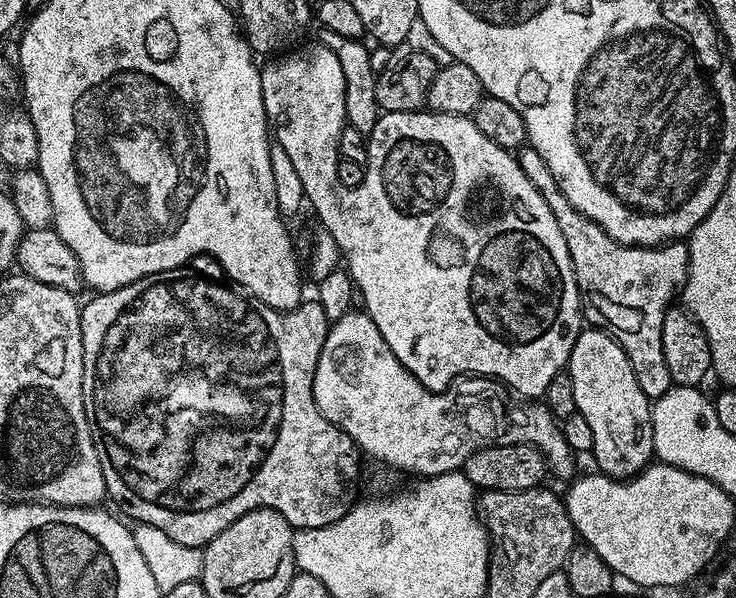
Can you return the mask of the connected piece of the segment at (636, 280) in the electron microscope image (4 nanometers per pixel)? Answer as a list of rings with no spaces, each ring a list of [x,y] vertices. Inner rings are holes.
[[[525,146],[515,153],[518,166],[522,166],[522,174],[534,182],[534,190],[546,198],[546,206],[554,214],[554,222],[558,222],[558,230],[562,230],[562,238],[566,238],[566,250],[570,250],[574,278],[580,295],[580,310],[583,319],[593,328],[601,328],[609,332],[622,346],[626,358],[630,358],[630,366],[638,378],[638,386],[648,395],[649,401],[662,398],[673,388],[670,370],[666,370],[666,354],[662,354],[662,322],[668,309],[683,289],[684,280],[688,276],[688,245],[684,242],[669,242],[654,248],[632,248],[629,244],[620,244],[602,226],[598,226],[586,214],[574,210],[570,202],[566,202],[566,194],[558,190],[558,182],[554,182],[554,174],[550,174],[550,166],[542,159],[542,154],[531,146]]]

